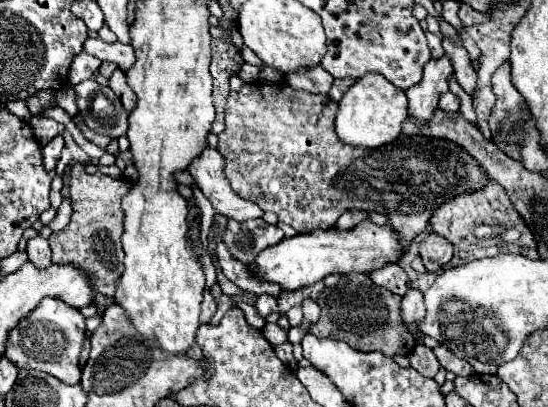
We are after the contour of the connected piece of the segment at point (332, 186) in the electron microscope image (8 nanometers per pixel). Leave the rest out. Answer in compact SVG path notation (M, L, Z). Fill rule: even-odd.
M319 65L309 73L287 75L287 85L247 83L237 93L229 93L225 105L225 131L219 135L217 149L227 161L225 175L231 181L231 187L235 189L237 195L257 203L263 211L277 213L279 221L291 225L297 233L331 229L335 227L337 219L351 209L377 211L383 213L391 221L391 225L401 233L403 247L409 247L413 239L427 229L429 219L439 205L443 205L445 201L457 195L479 191L487 185L489 179L485 177L477 161L465 149L445 139L433 139L423 135L411 135L411 137L399 135L397 141L391 141L383 147L369 149L369 151L341 143L341 139L335 133L337 103L333 103L327 97L331 83L333 77ZM315 179L317 179L319 211L315 211Z

